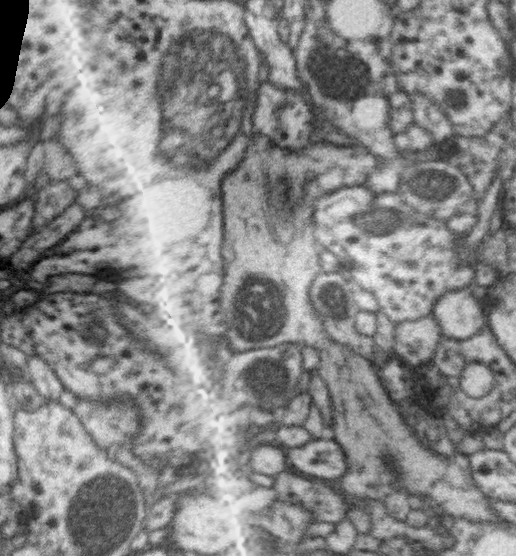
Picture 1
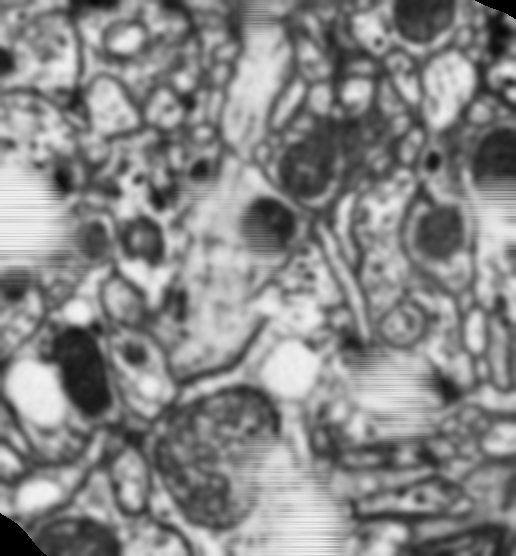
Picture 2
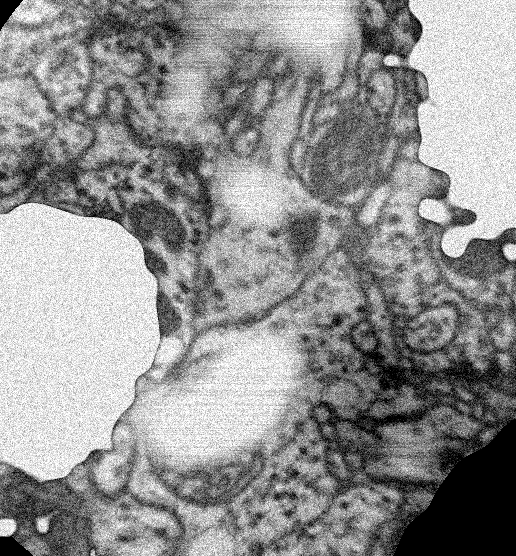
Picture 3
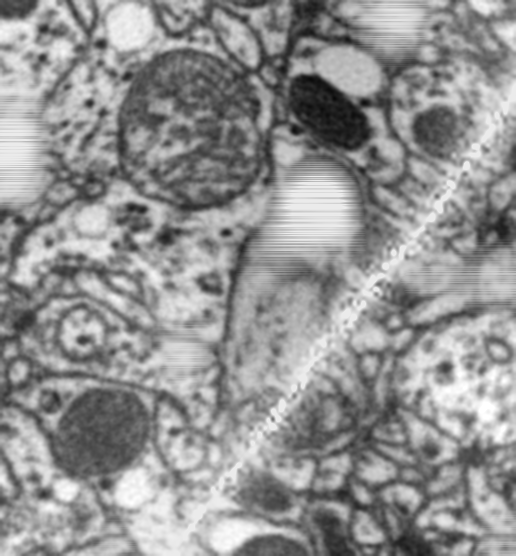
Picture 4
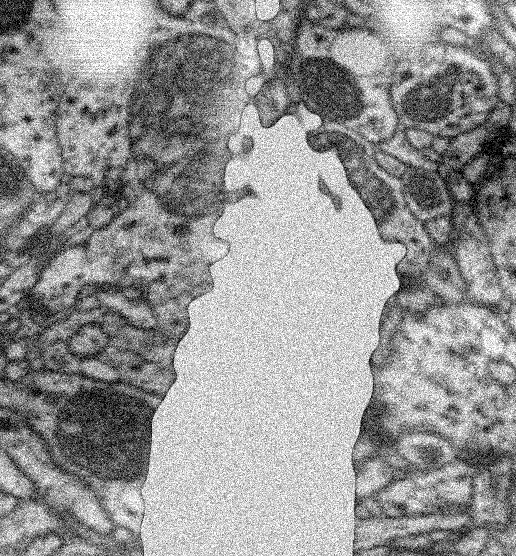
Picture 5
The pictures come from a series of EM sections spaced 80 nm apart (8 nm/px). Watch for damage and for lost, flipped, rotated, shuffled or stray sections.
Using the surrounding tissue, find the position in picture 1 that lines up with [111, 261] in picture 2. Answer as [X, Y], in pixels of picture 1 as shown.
[390, 186]

